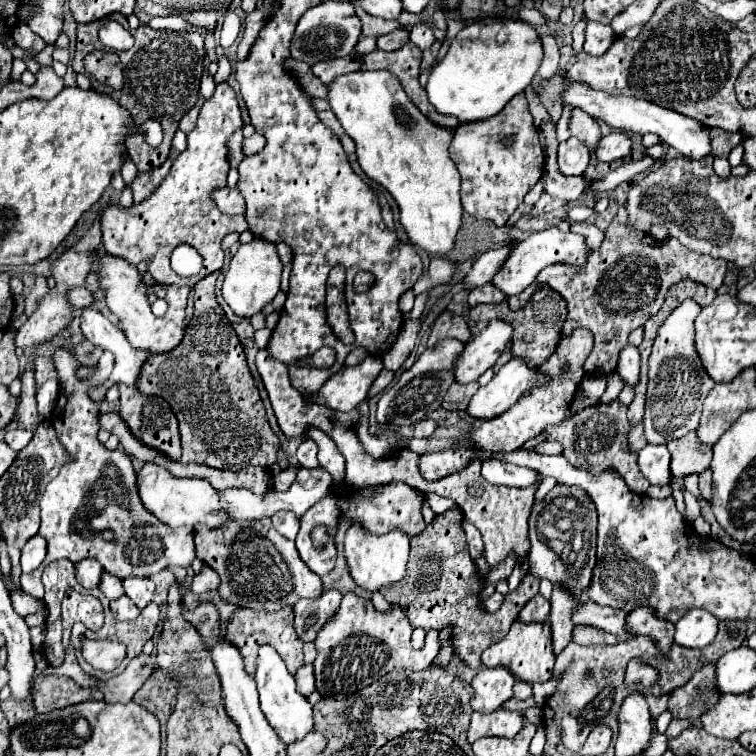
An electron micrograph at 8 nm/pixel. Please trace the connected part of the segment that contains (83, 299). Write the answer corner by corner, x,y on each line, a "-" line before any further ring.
71,288
67,292
67,300
73,304
73,306
79,306
79,308
85,308
93,302
91,298
91,292
87,288

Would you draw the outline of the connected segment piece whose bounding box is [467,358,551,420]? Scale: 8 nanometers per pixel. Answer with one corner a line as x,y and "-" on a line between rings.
511,358
487,386
477,390
467,412
475,418
495,418
533,388
549,386
549,382
551,378
539,366
529,366
523,358

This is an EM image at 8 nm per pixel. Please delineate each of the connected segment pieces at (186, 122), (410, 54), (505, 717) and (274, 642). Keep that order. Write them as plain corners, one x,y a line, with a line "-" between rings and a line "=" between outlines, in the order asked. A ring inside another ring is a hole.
201,96
201,98
195,102
195,106
181,118
181,122
179,122
179,130
183,130
185,134
189,134
189,132
195,128
195,122
197,122
197,116
199,116
199,110
201,110
203,102
205,102
205,98
=
407,42
403,48
395,50
395,52
383,52
383,50
375,50
367,56
363,56
363,64
361,64
361,72
363,70
387,70
393,76
399,78
405,94
409,96
409,100
427,116
431,118
435,124
439,126
449,126
455,128
459,124
459,120
455,116
445,116
439,114
431,102
427,100
427,92
425,88
419,84
419,70
421,70
421,50
413,44
=
497,708
495,712
489,712
489,714
473,712
471,724
467,730
467,740
475,742
477,738
483,738
483,736
513,738
523,728
523,724
525,724
525,716
519,710
511,712
505,708
=
285,606
281,610
275,612
267,612
267,610
249,610
249,608
241,608
239,612
235,612
229,620
229,628
227,628
227,636
229,642
239,644
241,648
241,656
245,656
245,670
249,674
255,672
255,658
257,658
257,648
261,644
271,644
279,656
285,660
287,668
291,674
295,674
295,670
299,668
299,664
303,662
303,642
299,640
295,626
293,626
293,608

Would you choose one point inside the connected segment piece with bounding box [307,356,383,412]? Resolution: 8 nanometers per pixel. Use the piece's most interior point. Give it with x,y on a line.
344,391

